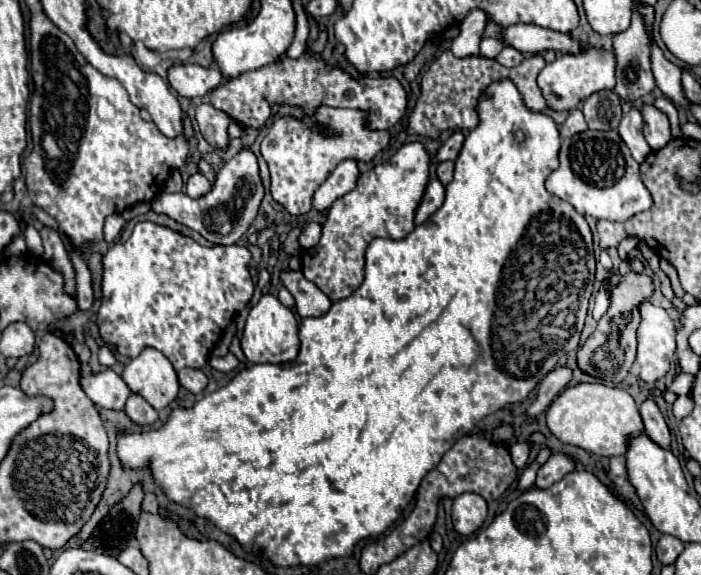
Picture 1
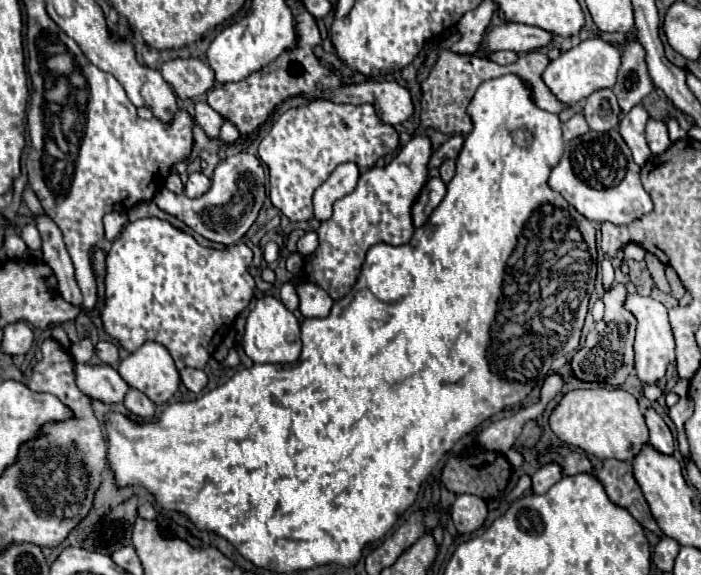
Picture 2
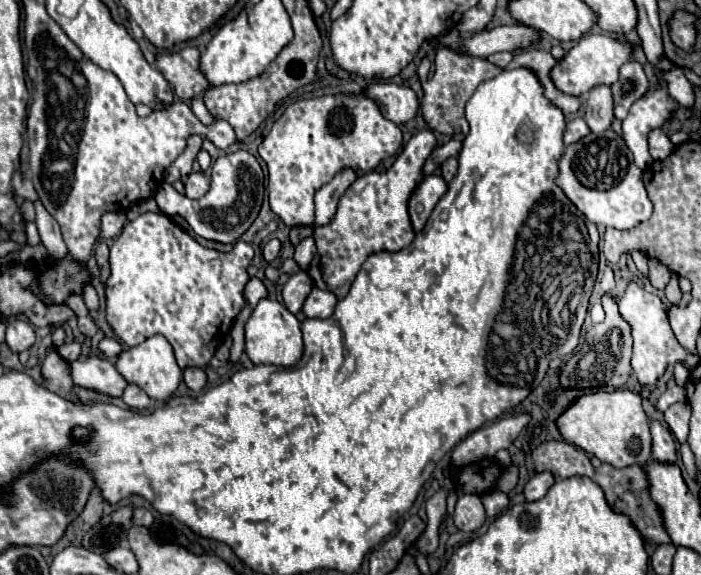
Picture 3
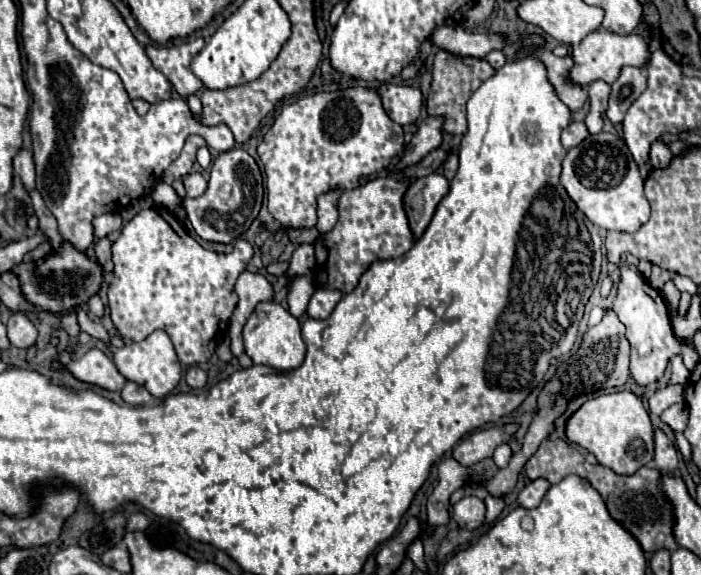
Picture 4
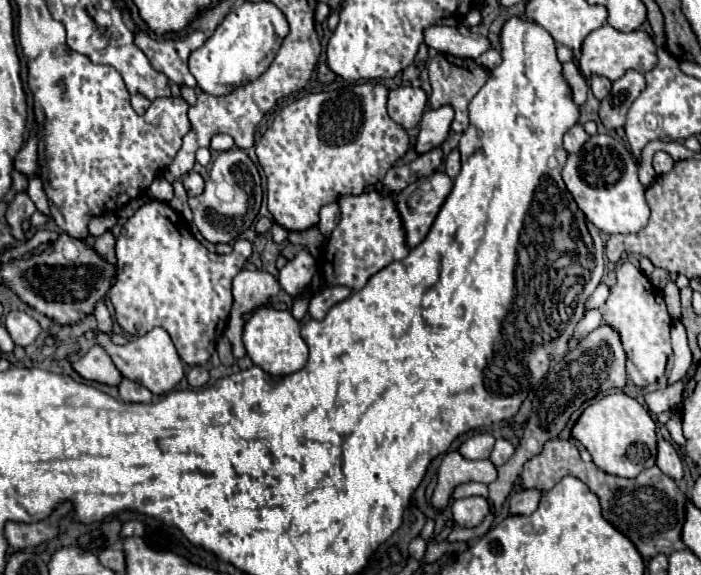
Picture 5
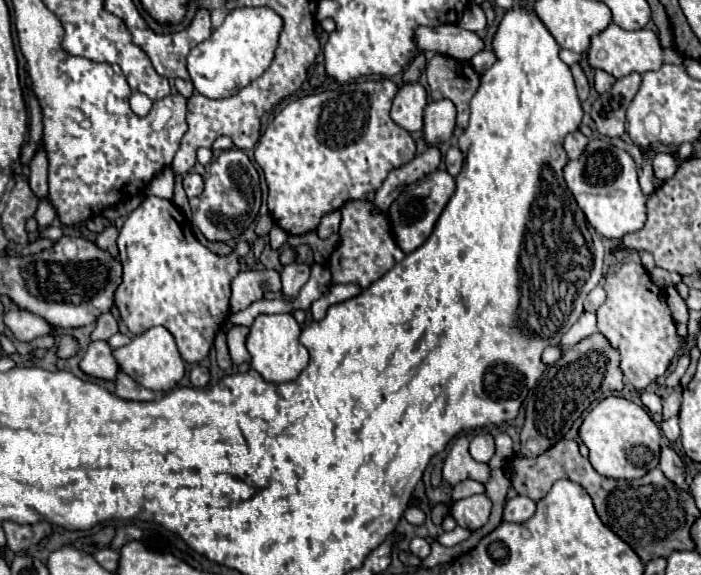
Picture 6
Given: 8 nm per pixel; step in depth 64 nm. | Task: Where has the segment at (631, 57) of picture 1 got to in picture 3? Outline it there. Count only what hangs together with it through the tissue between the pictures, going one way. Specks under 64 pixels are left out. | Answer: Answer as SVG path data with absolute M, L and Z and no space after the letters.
M626 62L620 68L618 82L614 82L610 86L612 96L614 96L614 118L624 120L630 106L646 94L648 86L650 86L650 82L646 78L644 68L638 62Z

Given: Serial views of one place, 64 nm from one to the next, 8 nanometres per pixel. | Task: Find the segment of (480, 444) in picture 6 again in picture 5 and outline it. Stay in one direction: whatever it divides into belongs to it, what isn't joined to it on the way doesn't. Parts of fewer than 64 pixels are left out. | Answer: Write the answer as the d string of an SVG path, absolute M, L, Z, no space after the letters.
M482 432L464 440L460 444L460 452L468 460L486 460L492 454L492 446L494 446L494 436L488 432Z

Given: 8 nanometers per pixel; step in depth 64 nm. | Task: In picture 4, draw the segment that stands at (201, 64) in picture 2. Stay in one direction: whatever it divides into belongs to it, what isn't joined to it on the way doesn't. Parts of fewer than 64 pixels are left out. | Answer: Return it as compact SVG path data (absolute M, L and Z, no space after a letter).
M196 38L178 46L156 46L148 44L144 46L146 56L154 64L156 70L160 70L174 86L174 90L186 98L188 94L196 94L202 90L202 82L192 74L190 62L204 48L204 38Z

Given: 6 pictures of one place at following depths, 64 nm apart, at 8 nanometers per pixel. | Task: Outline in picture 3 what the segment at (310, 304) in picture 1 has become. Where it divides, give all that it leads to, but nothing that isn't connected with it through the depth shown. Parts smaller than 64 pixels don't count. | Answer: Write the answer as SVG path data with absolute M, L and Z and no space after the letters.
M314 286L310 296L306 298L302 310L308 318L328 318L328 316L332 316L336 302L338 302L338 298L332 292L320 290Z

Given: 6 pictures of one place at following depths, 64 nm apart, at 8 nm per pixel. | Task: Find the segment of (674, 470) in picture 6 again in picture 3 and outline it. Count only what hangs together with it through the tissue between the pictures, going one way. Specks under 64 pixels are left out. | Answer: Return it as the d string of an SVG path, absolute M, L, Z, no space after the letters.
M652 422L650 430L652 430L652 456L654 456L652 460L662 462L662 464L674 464L676 444L670 430L660 422Z

